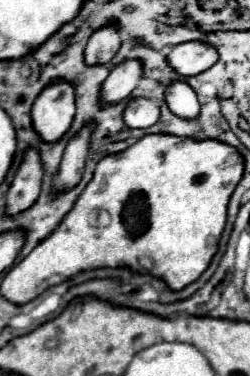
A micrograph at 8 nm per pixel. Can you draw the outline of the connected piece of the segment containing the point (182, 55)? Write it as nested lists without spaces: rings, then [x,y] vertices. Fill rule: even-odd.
[[[205,42],[177,44],[167,52],[167,64],[181,76],[197,76],[217,62],[217,52]]]

